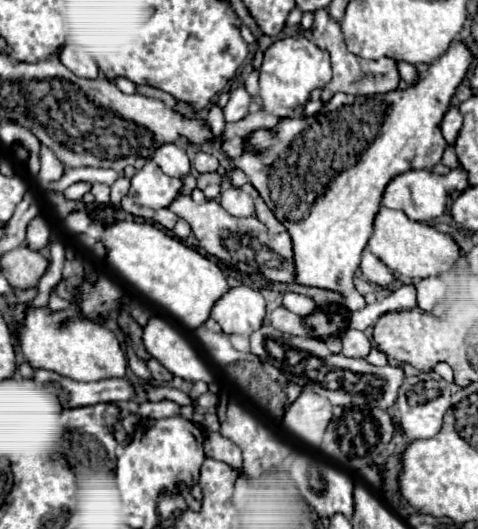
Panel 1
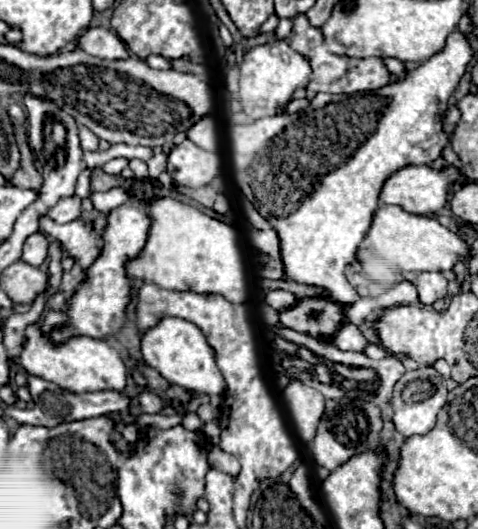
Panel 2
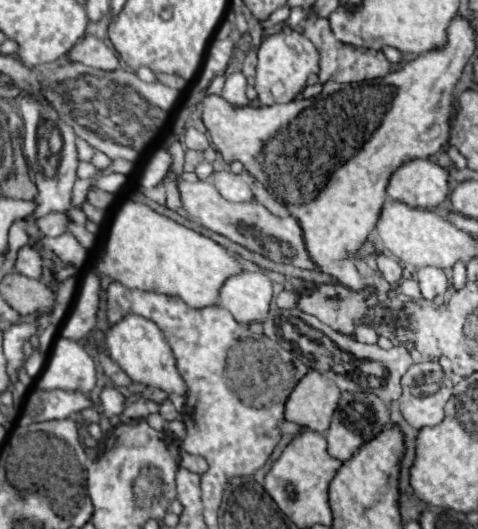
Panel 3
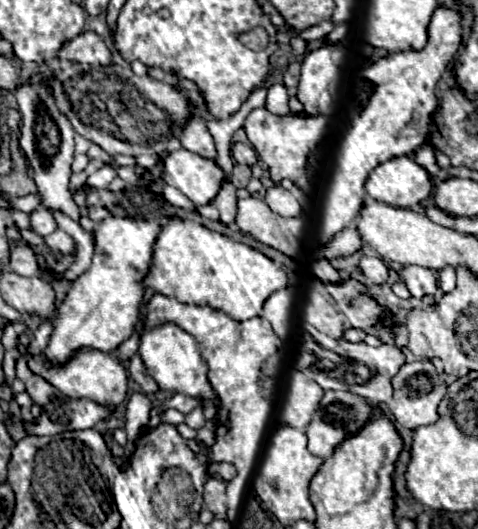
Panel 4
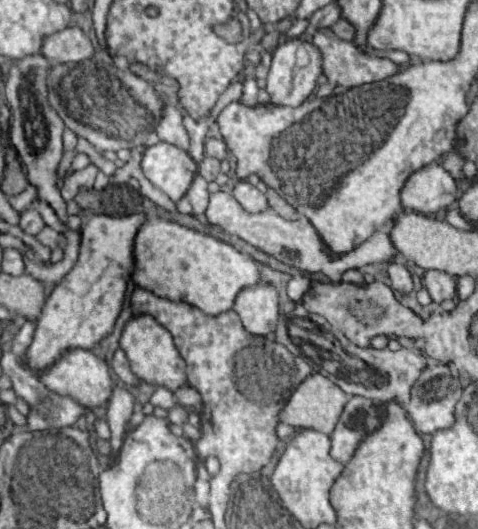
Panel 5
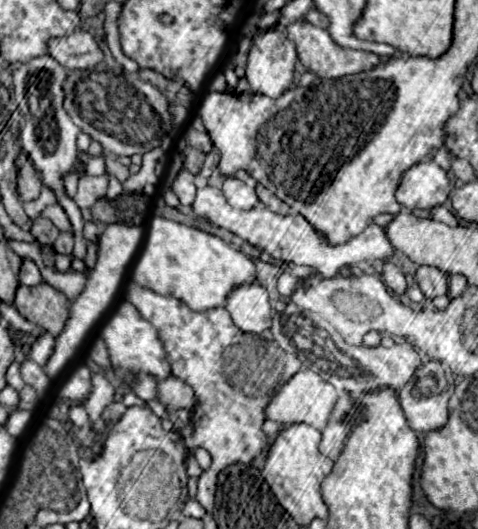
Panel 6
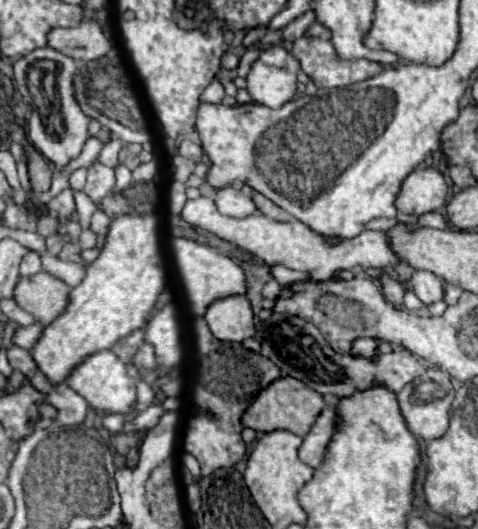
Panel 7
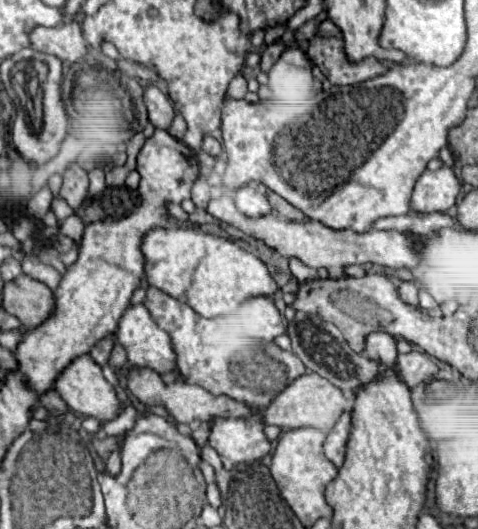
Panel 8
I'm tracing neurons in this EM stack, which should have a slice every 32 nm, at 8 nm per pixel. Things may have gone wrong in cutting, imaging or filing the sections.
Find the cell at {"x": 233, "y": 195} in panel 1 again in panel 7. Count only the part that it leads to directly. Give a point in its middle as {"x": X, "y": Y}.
{"x": 231, "y": 202}

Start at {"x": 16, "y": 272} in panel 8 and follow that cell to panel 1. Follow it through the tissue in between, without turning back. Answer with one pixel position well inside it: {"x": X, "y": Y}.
{"x": 38, "y": 232}

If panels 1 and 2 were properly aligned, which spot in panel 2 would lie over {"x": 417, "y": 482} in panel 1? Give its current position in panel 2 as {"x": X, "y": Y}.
{"x": 405, "y": 480}

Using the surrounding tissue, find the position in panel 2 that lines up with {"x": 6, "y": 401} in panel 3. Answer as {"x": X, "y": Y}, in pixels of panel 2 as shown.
{"x": 3, "y": 392}

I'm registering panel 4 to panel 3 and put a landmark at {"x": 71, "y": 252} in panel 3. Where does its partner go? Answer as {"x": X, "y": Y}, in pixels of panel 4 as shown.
{"x": 67, "y": 248}

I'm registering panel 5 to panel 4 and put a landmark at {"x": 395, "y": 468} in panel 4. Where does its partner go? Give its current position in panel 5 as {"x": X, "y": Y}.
{"x": 412, "y": 472}

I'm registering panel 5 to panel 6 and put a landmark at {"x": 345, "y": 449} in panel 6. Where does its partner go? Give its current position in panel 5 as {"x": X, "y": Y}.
{"x": 353, "y": 453}

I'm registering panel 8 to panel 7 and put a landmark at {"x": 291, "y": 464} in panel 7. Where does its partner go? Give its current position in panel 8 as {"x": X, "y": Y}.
{"x": 318, "y": 461}

